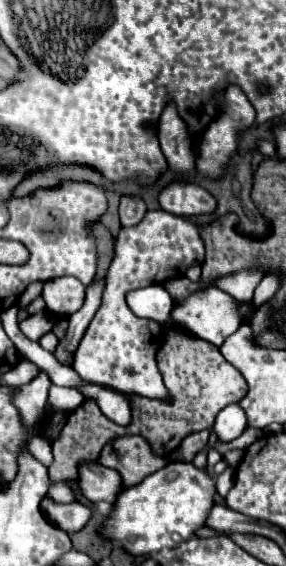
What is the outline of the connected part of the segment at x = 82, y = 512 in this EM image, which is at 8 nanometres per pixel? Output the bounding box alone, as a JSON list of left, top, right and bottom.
[42,499,92,533]

